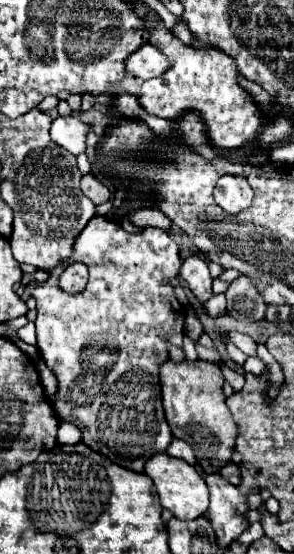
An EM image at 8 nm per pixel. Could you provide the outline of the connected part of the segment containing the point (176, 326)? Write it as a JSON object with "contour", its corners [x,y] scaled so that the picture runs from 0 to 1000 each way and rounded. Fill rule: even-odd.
{"contour":[[[320,390],[313,401],[299,401],[299,408],[272,419],[272,430],[259,430],[259,458],[245,458],[245,473],[259,469],[293,477],[306,491],[299,513],[279,527],[238,531],[197,513],[231,473],[218,473],[218,480],[190,480],[190,487],[170,487],[170,505],[109,527],[129,563],[129,628],[156,661],[197,686],[197,708],[177,715],[177,736],[211,762],[245,762],[272,773],[279,798],[293,805],[367,823],[401,841],[483,852],[490,834],[510,823],[558,816],[585,798],[585,780],[551,740],[537,661],[544,653],[571,650],[565,617],[619,625],[626,610],[633,556],[605,545],[578,513],[619,480],[612,451],[605,440],[544,412],[503,408],[463,422],[442,422],[401,401],[354,390]],[[299,646],[388,646],[388,661],[367,668],[313,664]]]}

